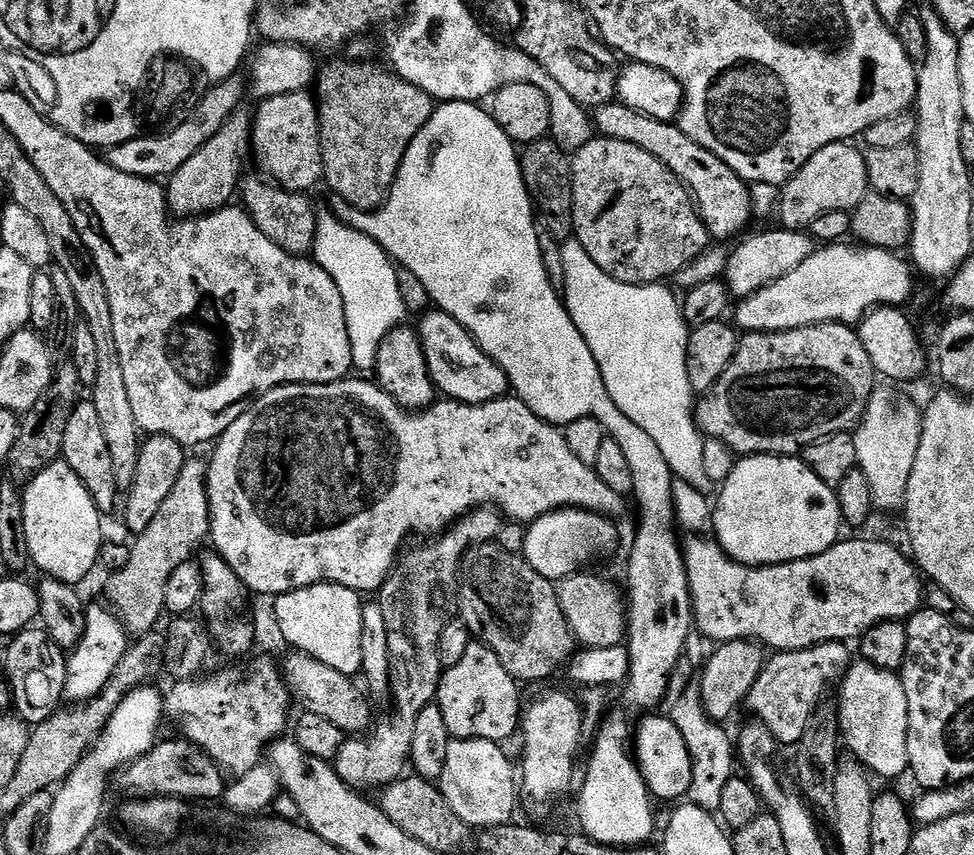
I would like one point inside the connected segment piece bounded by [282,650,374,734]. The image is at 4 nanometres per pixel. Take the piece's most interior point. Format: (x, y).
(320, 689)

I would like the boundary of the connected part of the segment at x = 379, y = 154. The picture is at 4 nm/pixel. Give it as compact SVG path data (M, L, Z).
M336 60L333 64L326 65L325 68L323 65L314 80L314 96L318 101L318 107L320 109L320 145L322 146L326 184L329 184L352 207L352 210L367 213L376 211L377 208L383 206L384 199L390 194L392 183L396 181L396 175L402 166L402 158L406 154L410 142L414 142L414 138L418 138L422 126L426 126L426 122L430 122L434 111L432 96L420 90L418 86L406 82L391 70L385 70L383 72L376 64L355 64L352 60Z

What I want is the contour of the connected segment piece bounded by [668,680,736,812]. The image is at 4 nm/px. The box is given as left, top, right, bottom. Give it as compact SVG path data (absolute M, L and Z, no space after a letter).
M692 680L677 698L671 710L668 710L669 720L678 726L682 733L682 738L690 748L696 748L696 757L692 767L691 788L688 791L687 799L697 803L700 808L711 812L719 811L723 787L730 778L735 775L736 768L736 748L734 740L728 736L717 721L709 719L705 714L705 706L701 698L701 684L698 680Z

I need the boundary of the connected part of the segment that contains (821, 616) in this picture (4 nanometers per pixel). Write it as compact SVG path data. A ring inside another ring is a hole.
M696 534L689 535L687 539L683 541L682 551L688 575L688 589L692 595L694 628L706 639L716 640L712 642L717 645L731 640L754 640L768 650L793 652L831 640L852 642L866 630L870 630L870 626L878 626L878 622L907 621L908 617L922 608L925 585L920 584L922 576L917 565L884 540L844 538L830 550L814 558L752 568L730 558L715 539L700 541L701 537ZM715 620L728 625L725 628L716 628Z

